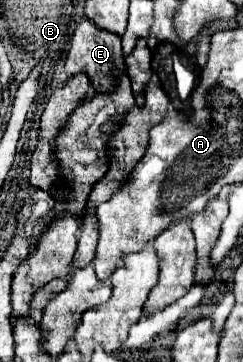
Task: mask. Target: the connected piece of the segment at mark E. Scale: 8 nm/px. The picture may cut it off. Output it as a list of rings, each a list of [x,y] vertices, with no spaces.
[[[83,18],[81,24],[77,26],[75,34],[73,34],[65,72],[67,72],[67,76],[75,76],[77,72],[85,72],[91,80],[91,86],[97,92],[109,92],[109,88],[113,88],[113,72],[115,70],[125,72],[125,60],[123,58],[125,56],[123,56],[123,50],[121,50],[121,38],[117,34],[99,30],[91,20]]]

